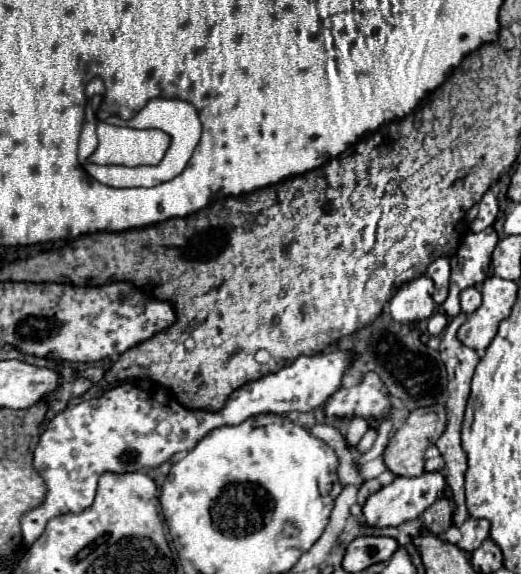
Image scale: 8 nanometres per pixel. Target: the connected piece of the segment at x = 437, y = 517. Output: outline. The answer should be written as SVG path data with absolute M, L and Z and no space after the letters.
M442 497L422 513L420 523L432 533L442 533L454 525L452 515L454 515L454 501L448 497Z

